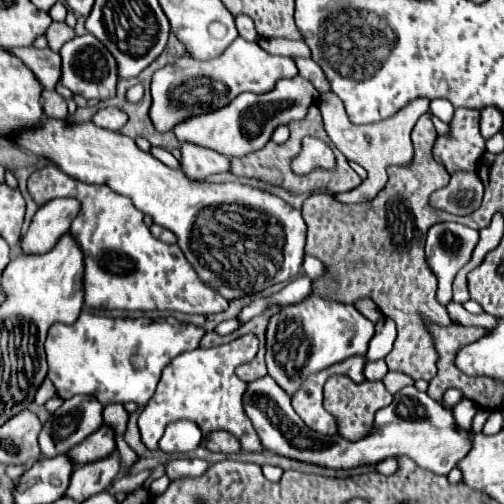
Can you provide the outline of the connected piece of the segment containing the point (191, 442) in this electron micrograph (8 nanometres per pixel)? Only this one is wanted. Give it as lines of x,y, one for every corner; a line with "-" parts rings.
178,420
166,428
158,446
164,452
190,452
200,444
200,440
202,440
200,428
194,422

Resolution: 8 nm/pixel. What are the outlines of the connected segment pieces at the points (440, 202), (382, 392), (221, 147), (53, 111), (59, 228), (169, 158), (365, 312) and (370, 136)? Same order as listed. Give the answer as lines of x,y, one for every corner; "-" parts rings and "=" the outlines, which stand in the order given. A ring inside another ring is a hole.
456,172
448,186
430,194
430,206
454,216
464,216
480,208
482,190
484,188
478,174
=
332,376
324,386
324,408
336,418
338,434
348,440
358,440
368,434
372,428
372,420
376,410
388,406
392,402
392,394
382,386
382,382
352,382
346,376
=
296,76
290,80
280,80
274,86
274,90
266,94
244,92
238,98
234,98
234,102
212,114
194,116
178,124
174,128
174,134
180,146
182,142
192,142
196,146
208,146
208,150
218,150
218,154
224,154
228,158
244,158
254,150
260,150
270,140
276,126
304,118
308,106
310,106
310,82
304,80
302,76
=
56,90
42,92
42,108
44,108
44,116
48,116
48,118
66,118
68,116
66,100
=
56,198
46,202
34,214
28,232
20,242
20,250
24,254
46,254
52,250
58,238
68,232
70,222
76,218
78,210
80,204
74,198
=
152,148
150,150
152,154
154,154
154,158
158,158
160,162
164,162
166,166
172,166
172,168
180,168
180,162
170,154
170,152
166,152
166,150
162,150
162,148
=
369,298
360,299
359,303
357,301
354,306
363,316
373,323
376,323
382,316
375,303
=
330,92
330,94
324,94
324,96
318,98
318,106
320,106
322,118
324,118
324,128
330,136
330,140
334,142
334,146
348,160
358,162
368,172
368,178
356,190
350,190
346,194
336,194
334,198
338,202
342,202
342,204
370,202
386,186
388,166
390,164
408,164
412,160
410,132
414,128
414,122
418,122
418,118
428,112
428,104
430,104
428,100
414,100
412,106
406,106
404,110
400,110
396,114
396,118
392,118
392,120
384,120
384,122
378,122
378,124
368,124
368,126
356,126
356,124
348,122
348,114
344,110
344,104
340,102
340,98
336,98
336,94

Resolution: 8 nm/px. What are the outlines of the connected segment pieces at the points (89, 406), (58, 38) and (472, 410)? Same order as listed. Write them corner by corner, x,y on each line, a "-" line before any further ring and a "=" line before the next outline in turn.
72,396
66,400
44,424
40,432
42,456
54,458
66,454
70,448
80,444
86,436
94,434
104,424
104,404
92,396
=
52,22
46,30
46,40
48,40
48,48
58,52
64,42
68,42
74,36
74,30
68,28
64,22
=
464,398
460,404
456,404
452,408
454,418
456,418
456,424
460,426
460,430
468,430
472,426
472,418
474,418
478,409
479,407
476,404
472,404
468,398

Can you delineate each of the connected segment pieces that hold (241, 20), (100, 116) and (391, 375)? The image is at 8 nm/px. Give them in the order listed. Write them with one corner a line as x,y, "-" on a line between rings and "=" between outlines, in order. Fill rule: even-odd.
238,15
235,17
235,24
239,35
248,41
257,41
259,36
256,32
254,22
246,15
=
102,108
98,110
94,116
92,116
92,122
100,128
106,128
106,130
120,130
124,124
126,124
128,116
120,110
120,108
=
388,372
388,374
382,378
382,382
384,382
384,386
386,386
392,394
396,394
396,392
398,392
400,388
404,388
404,386
414,384
412,378
408,378
408,376
400,374
400,372

